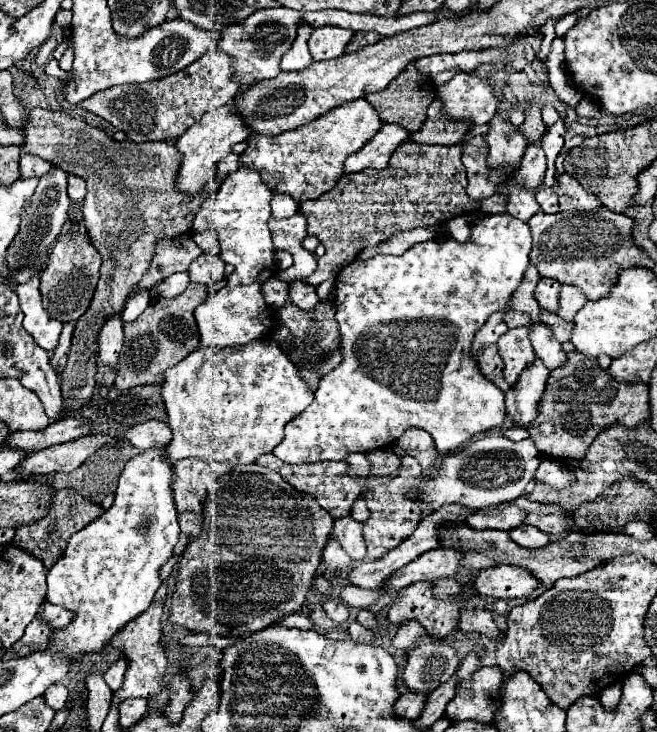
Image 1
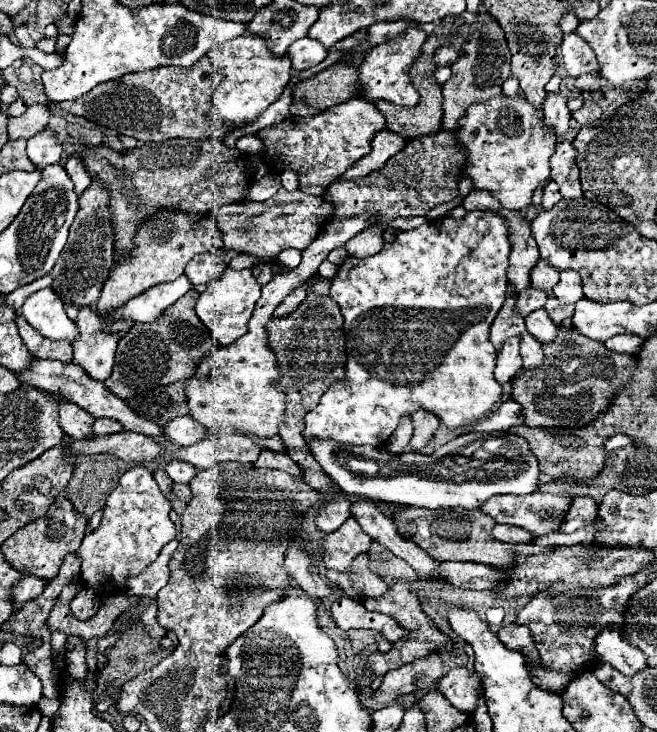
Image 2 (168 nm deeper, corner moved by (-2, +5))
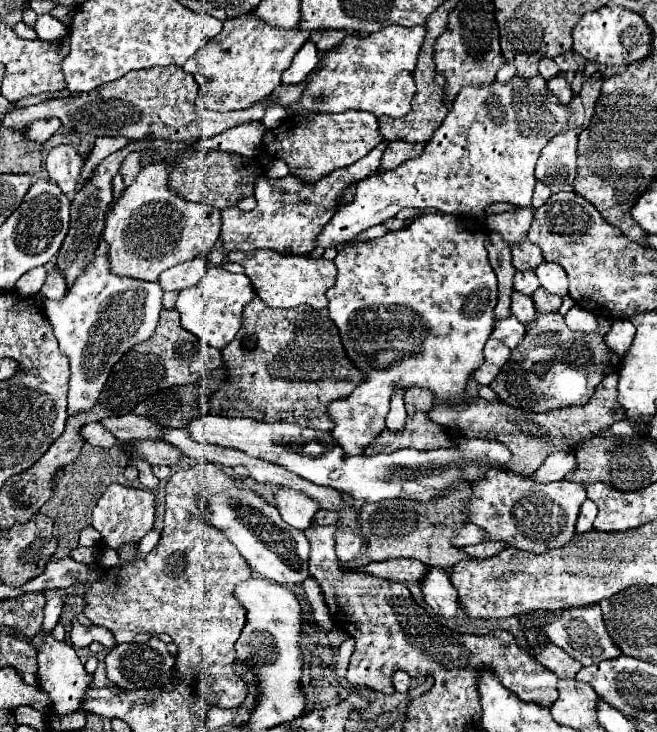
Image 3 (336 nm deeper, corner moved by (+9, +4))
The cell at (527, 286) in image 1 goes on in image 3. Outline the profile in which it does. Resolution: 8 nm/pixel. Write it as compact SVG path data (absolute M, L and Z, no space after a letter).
M520 208L516 212L502 212L502 214L488 214L486 226L490 232L498 234L506 244L516 244L526 240L526 232L532 222L532 210Z

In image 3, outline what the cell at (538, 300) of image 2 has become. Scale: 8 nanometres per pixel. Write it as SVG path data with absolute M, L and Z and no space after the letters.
M532 270L522 272L522 274L516 274L516 276L514 276L514 290L516 290L516 292L520 292L520 294L532 296L532 294L534 294L534 290L536 290L538 286L540 286L540 284L538 284L538 278L536 278L536 274L534 274Z

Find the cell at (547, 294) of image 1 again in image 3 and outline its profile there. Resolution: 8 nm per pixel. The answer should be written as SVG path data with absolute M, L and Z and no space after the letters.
M524 240L516 246L512 246L512 266L516 268L516 272L524 272L524 270L536 270L536 266L540 266L544 262L542 252L538 246L534 246L530 240Z

